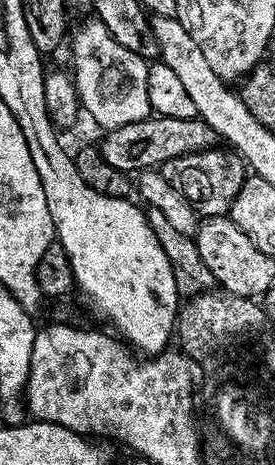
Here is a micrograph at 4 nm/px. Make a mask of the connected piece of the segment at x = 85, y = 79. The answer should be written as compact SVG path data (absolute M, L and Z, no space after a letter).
M89 19L75 33L76 30L70 37L71 72L74 74L76 94L80 96L83 112L87 116L89 113L104 131L146 119L152 113L150 95L146 95L149 62L134 55L134 51L126 51L126 47L122 47L122 43L115 41L106 31L101 21Z

